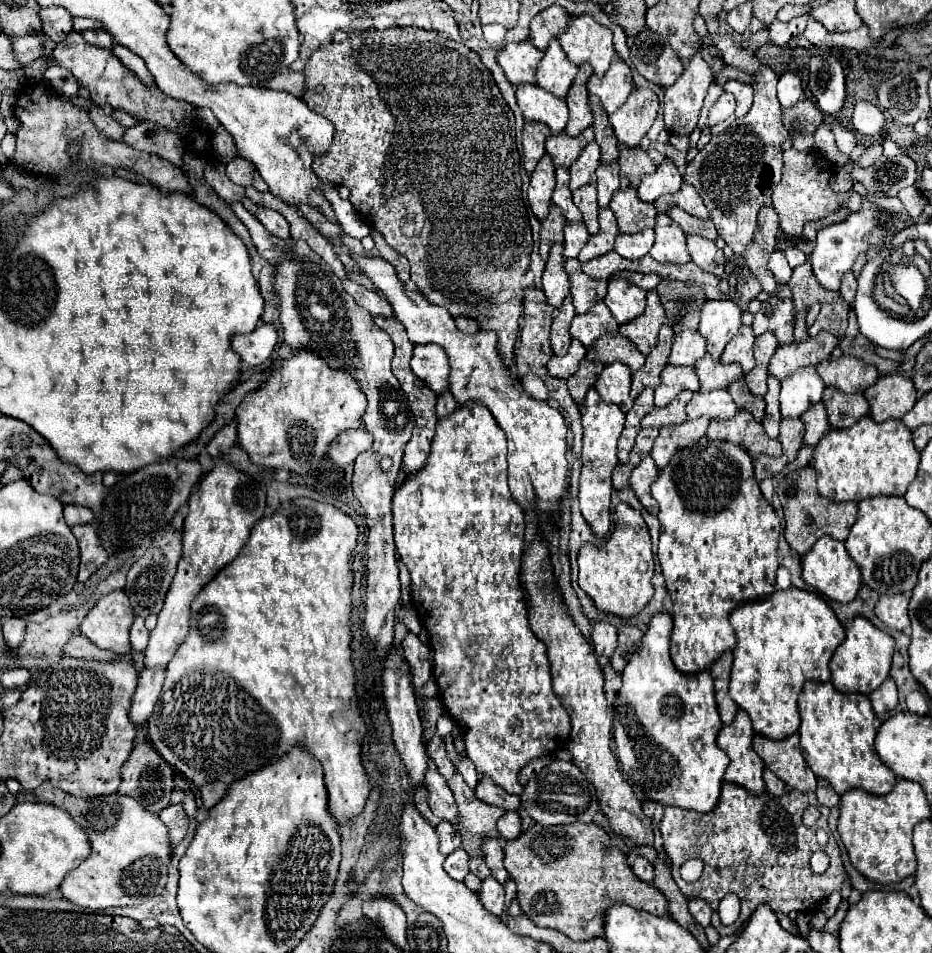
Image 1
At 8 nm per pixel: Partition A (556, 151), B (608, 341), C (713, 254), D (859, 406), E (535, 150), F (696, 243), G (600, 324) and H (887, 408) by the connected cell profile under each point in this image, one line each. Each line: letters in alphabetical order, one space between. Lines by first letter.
A
B
C F
D
E
G
H

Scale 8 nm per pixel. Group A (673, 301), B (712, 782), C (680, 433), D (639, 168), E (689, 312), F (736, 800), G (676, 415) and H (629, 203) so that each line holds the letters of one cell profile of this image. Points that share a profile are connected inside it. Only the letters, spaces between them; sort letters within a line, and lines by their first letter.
A E
B
C
D
F
G
H

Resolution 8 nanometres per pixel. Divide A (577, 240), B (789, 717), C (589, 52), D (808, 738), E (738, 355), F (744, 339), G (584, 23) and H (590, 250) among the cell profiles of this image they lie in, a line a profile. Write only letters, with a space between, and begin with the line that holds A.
A
B
C G
D
E F
H

